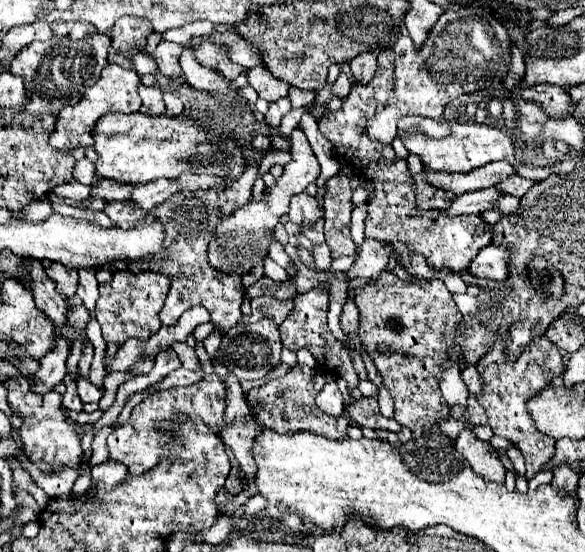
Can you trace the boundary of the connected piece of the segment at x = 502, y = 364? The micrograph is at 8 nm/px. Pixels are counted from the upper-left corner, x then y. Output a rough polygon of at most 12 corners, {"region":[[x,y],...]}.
{"region":[[498,334],[476,366],[494,434],[524,454],[526,478],[552,460],[556,440],[528,402],[564,372],[560,348],[536,336],[510,360]]}

